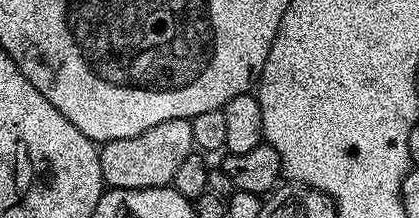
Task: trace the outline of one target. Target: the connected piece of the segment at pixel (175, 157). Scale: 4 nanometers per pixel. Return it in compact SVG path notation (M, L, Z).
M189 120L162 121L162 125L146 129L146 133L138 133L138 137L122 137L103 144L99 148L102 177L109 188L167 187L181 168L182 161L193 151Z

